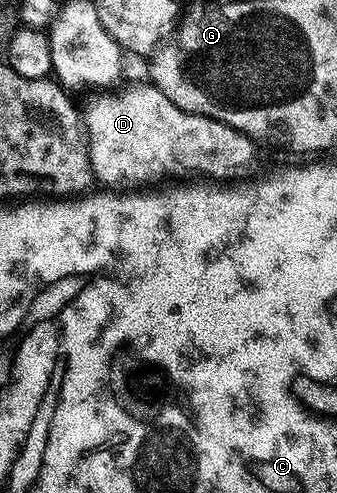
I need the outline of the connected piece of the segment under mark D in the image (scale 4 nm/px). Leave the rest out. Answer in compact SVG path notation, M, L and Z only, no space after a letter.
M152 84L133 86L122 94L109 92L98 95L89 107L84 107L85 131L89 137L91 168L94 179L102 187L113 192L122 191L123 182L137 182L144 187L157 178L157 174L202 174L205 178L214 178L214 183L229 184L232 178L241 178L253 166L253 157L257 150L254 139L249 135L231 128L214 118L202 114L192 114L179 108L159 88Z

